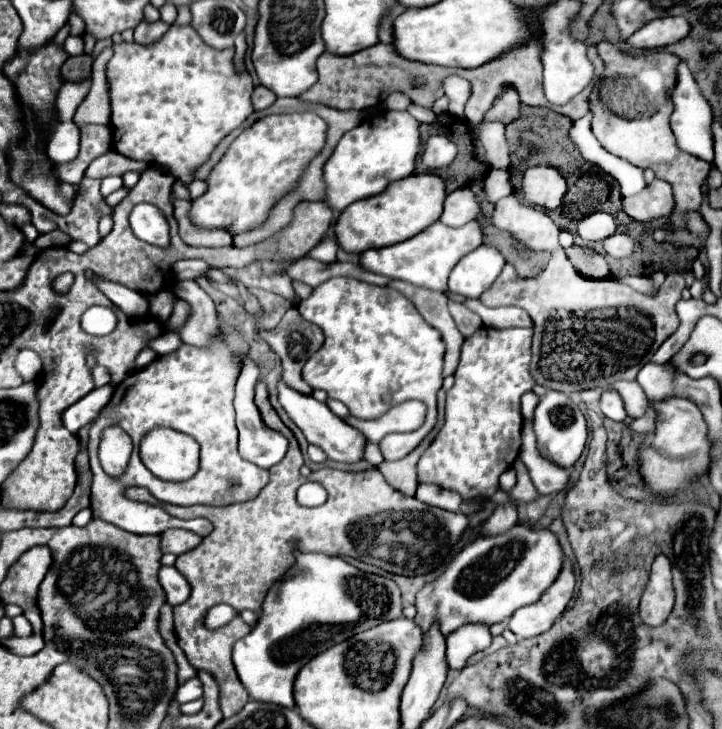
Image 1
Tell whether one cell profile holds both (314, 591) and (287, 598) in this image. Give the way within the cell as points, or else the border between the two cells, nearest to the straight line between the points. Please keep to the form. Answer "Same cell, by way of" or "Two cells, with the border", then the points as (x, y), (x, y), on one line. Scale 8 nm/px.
Same cell, by way of (302, 602)

